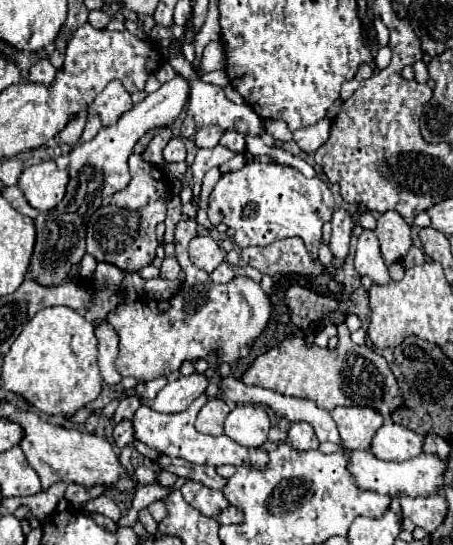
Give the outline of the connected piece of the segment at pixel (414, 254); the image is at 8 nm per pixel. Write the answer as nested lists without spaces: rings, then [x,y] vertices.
[[[412,246],[412,248],[408,250],[408,254],[406,254],[406,258],[402,260],[402,266],[404,266],[404,268],[410,268],[410,266],[416,266],[416,264],[424,264],[424,262],[426,262],[424,252],[422,252],[420,248]]]

